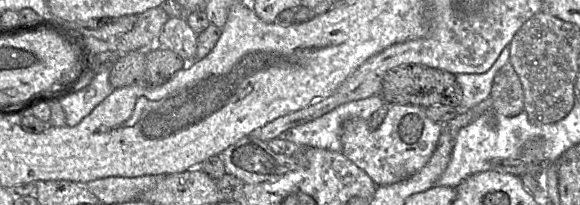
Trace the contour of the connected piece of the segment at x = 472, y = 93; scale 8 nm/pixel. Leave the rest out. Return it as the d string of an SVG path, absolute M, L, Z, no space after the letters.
M507 46L491 69L481 74L457 74L456 79L462 89L462 101L457 107L467 111L490 98L492 82L497 72L509 61L510 47Z

